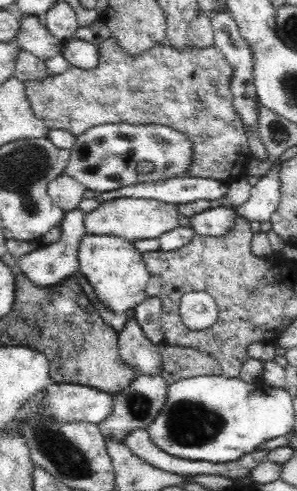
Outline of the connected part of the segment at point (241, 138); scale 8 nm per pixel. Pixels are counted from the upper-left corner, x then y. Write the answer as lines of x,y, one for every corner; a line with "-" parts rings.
115,40
102,41
97,45
97,53
99,54
97,67
90,70
82,70
73,66
69,66
69,69
62,73
61,75
51,75
46,80
42,82
37,81
26,81
25,90
28,99
30,100
31,107
35,116
45,122
45,125
49,129
69,129
73,135
83,135
91,127
103,123
118,124
118,123
128,123
131,125
163,125
170,127
173,130
181,132
184,136
189,138
191,141
191,151
193,151
191,157
191,165
187,167
187,173
184,175
189,175
191,177
207,177
217,181
235,181
240,178
239,173
235,173
235,161
239,155
247,157
248,160
251,159
250,147
248,146
248,135
246,134
245,127
241,123
239,115
237,115
234,109
234,97
232,91
230,90
230,83
234,74
234,69
231,64
226,60
226,57
217,49
217,46
206,47
205,49
191,48
187,47
182,52
173,50
169,45
159,45
150,49
149,52
138,56
130,56
125,54
119,44

